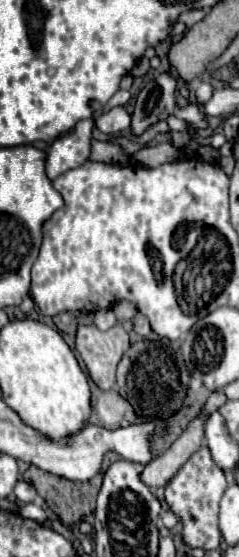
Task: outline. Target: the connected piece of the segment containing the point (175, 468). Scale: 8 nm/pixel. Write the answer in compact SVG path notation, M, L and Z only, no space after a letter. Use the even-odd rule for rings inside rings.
M209 400L207 406L203 408L203 418L195 418L193 422L189 422L189 426L185 428L185 432L181 434L181 438L179 438L163 456L159 456L157 460L153 460L151 464L145 466L145 470L143 470L143 474L141 474L141 480L143 480L147 486L165 486L165 484L171 480L171 476L175 476L175 472L179 472L179 468L187 462L187 458L199 448L199 444L201 444L201 440L203 440L203 420L205 420L205 414L211 412L211 410L215 410L215 408L217 408L217 406Z

